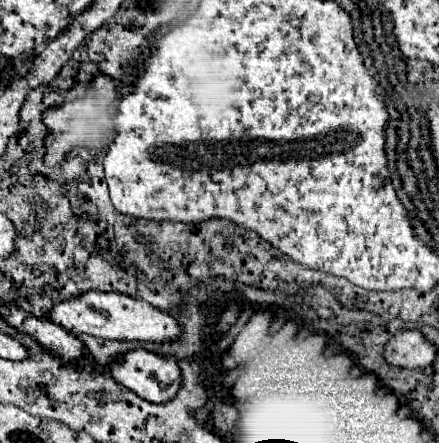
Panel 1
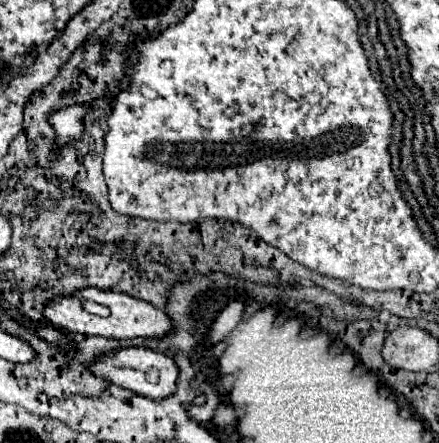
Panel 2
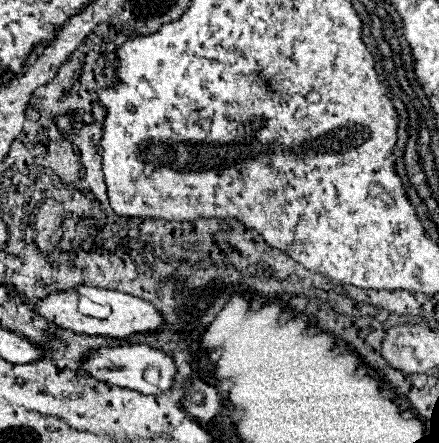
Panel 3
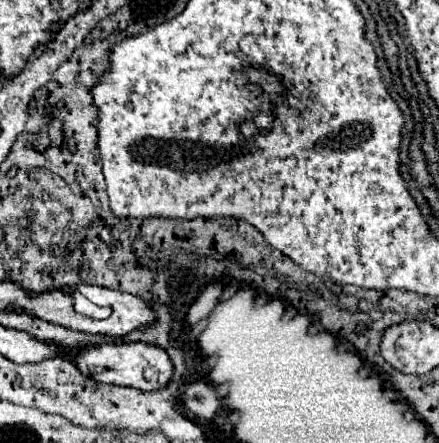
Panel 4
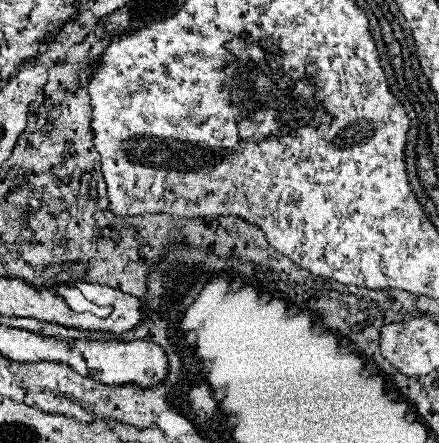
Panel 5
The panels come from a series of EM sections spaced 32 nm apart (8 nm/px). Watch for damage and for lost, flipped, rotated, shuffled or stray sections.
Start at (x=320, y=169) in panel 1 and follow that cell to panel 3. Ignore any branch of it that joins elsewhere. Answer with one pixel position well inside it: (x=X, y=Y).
(x=320, y=182)

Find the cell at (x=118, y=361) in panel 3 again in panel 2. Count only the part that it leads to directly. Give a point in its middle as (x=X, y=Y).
(x=150, y=374)

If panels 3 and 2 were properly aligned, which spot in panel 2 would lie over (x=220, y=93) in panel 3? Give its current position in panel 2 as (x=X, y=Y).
(x=220, y=93)

